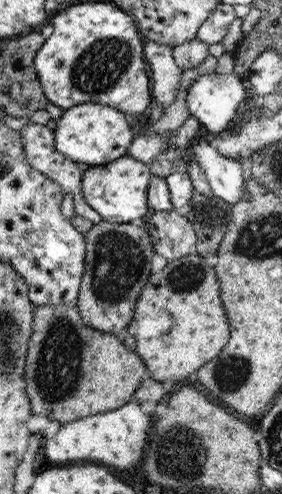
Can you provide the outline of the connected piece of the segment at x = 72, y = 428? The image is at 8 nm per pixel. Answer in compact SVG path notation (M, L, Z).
M124 405L122 409L100 413L94 417L86 417L82 421L70 421L60 427L56 439L46 443L46 457L56 463L68 461L98 461L108 467L130 471L142 461L142 453L146 447L146 435L152 427L152 419L136 405Z

